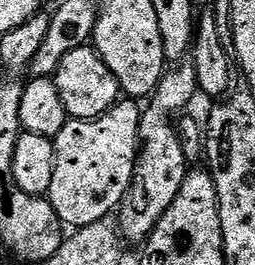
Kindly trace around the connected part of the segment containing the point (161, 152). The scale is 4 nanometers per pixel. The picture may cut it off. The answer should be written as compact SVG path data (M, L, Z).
M177 65L166 70L151 98L141 113L141 124L137 130L139 146L137 148L137 167L133 171L133 180L129 192L125 194L119 208L119 231L126 240L140 244L153 232L155 225L171 209L179 185L183 185L187 164L185 147L177 136L177 127L173 118L198 94L197 78L192 65Z

